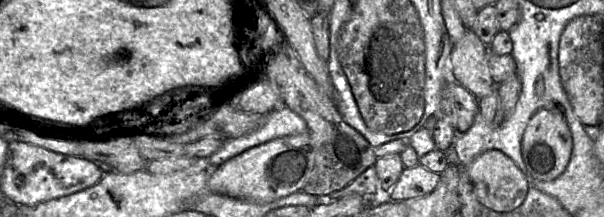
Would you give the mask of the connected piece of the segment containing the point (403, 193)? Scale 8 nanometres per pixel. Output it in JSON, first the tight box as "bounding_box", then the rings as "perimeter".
{"bounding_box":[386,164,440,201],"perimeter":[[[417,164],[412,168],[404,168],[398,181],[386,195],[389,201],[405,201],[431,193],[440,180],[440,174],[432,172]]]}

